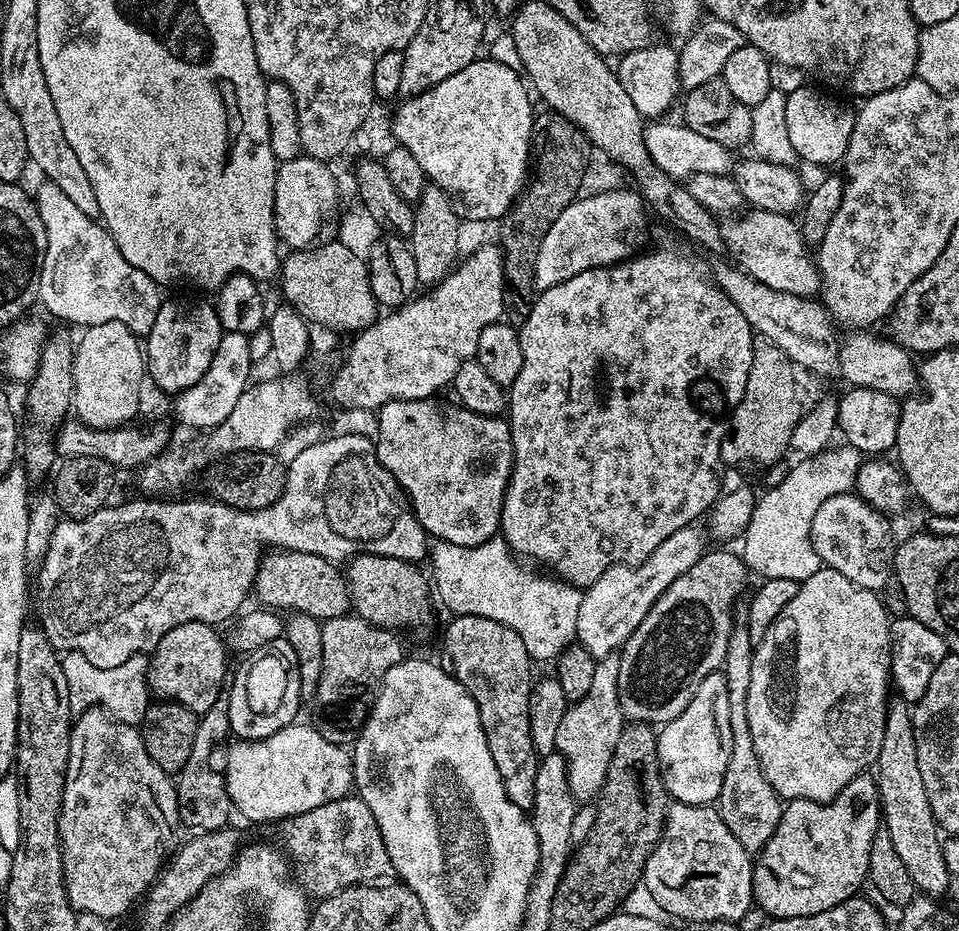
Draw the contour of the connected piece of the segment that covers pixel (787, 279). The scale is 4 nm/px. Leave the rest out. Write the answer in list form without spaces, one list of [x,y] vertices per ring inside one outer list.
[[[761,208],[745,211],[735,218],[729,219],[728,225],[723,225],[724,246],[729,256],[743,272],[748,272],[758,282],[770,286],[772,290],[782,290],[786,294],[816,298],[821,295],[820,269],[810,251],[809,244],[804,241],[800,225],[792,216],[783,216],[767,212]]]

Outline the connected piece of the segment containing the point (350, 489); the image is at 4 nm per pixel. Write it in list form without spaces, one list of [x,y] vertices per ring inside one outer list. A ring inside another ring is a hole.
[[[358,433],[336,434],[332,437],[329,435],[327,438],[318,441],[316,445],[303,450],[302,454],[287,465],[287,470],[286,490],[282,490],[282,496],[278,498],[278,502],[253,512],[240,512],[225,504],[217,504],[215,499],[212,498],[203,498],[204,500],[139,498],[140,500],[132,500],[129,504],[114,505],[115,503],[113,503],[111,506],[99,508],[97,512],[90,514],[84,520],[61,519],[57,523],[50,540],[50,550],[46,550],[43,560],[39,561],[38,564],[38,568],[40,568],[41,620],[39,620],[39,623],[42,625],[46,636],[50,638],[50,642],[61,653],[80,652],[86,658],[90,658],[90,662],[94,662],[94,666],[113,668],[114,666],[122,666],[122,662],[126,662],[126,658],[151,654],[158,646],[158,642],[162,642],[164,635],[170,630],[174,630],[174,626],[182,626],[182,622],[197,620],[213,626],[220,626],[223,620],[229,619],[228,621],[231,621],[245,607],[245,605],[243,606],[244,599],[253,595],[256,571],[260,568],[261,559],[267,548],[285,552],[301,552],[302,554],[318,554],[333,562],[347,562],[353,556],[361,554],[365,556],[389,556],[399,560],[420,562],[423,556],[425,559],[429,555],[430,537],[418,522],[415,512],[412,511],[412,502],[405,494],[404,489],[400,487],[400,483],[378,462],[376,446],[371,435],[360,435]]]

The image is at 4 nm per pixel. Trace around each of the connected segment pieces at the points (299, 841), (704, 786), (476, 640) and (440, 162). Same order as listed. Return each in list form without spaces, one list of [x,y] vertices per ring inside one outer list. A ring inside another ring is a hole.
[[[349,794],[326,802],[308,813],[293,816],[283,827],[283,851],[300,863],[303,883],[311,897],[323,898],[341,892],[343,888],[386,884],[397,879],[390,854],[386,854],[386,842],[382,842],[382,830],[378,830],[378,822],[370,806],[366,806],[359,795]]]
[[[723,671],[706,674],[702,678],[702,686],[694,690],[694,698],[670,723],[659,729],[656,737],[658,742],[658,762],[660,773],[664,775],[664,785],[669,797],[678,804],[711,805],[722,790],[722,778],[726,778],[726,762],[730,762],[730,702],[726,699],[726,678]]]
[[[477,616],[451,617],[448,629],[444,632],[444,648],[452,659],[450,671],[464,689],[474,698],[478,706],[478,718],[482,718],[482,730],[486,734],[486,746],[490,746],[490,754],[494,757],[494,766],[498,766],[498,774],[502,774],[502,786],[506,786],[506,794],[514,806],[525,810],[531,809],[534,802],[534,778],[538,757],[534,750],[534,742],[530,738],[530,694],[534,683],[532,656],[522,646],[522,638],[510,630],[510,626],[502,626],[502,622],[494,622],[494,618],[478,618]]]
[[[476,59],[470,66],[458,70],[458,74],[450,74],[446,82],[438,82],[438,86],[422,94],[407,97],[391,117],[397,145],[414,154],[425,177],[451,198],[454,210],[464,222],[499,221],[520,199],[530,175],[534,111],[529,85],[515,67],[512,69],[500,60],[484,59]]]

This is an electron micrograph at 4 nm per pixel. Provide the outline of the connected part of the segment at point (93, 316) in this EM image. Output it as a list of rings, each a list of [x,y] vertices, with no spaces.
[[[49,182],[41,183],[36,192],[34,188],[36,209],[42,218],[42,226],[46,226],[46,254],[42,262],[39,303],[44,303],[50,315],[57,316],[60,322],[68,326],[80,324],[89,328],[102,322],[122,322],[136,337],[147,338],[162,303],[161,289],[156,281],[142,274],[138,266],[130,266],[130,262],[122,258],[122,250],[118,250],[114,238],[103,223],[82,214],[58,186]]]

